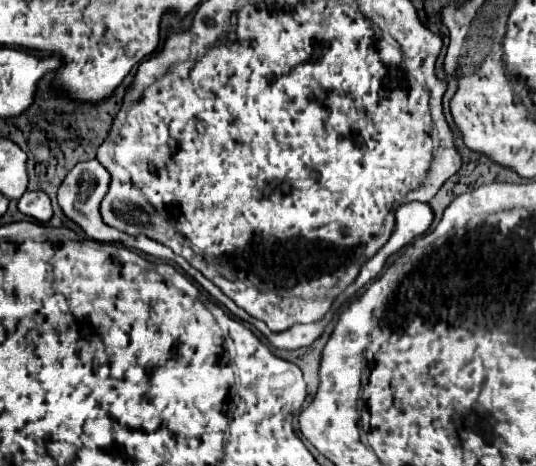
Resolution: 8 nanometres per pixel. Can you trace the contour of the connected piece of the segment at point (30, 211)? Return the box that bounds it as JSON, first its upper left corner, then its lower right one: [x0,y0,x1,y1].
[19,192,53,224]

